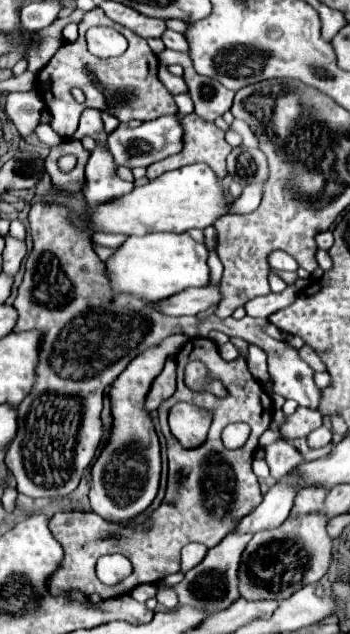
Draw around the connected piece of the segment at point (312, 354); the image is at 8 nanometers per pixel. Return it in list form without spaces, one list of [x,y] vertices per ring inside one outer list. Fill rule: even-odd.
[[[303,346],[303,348],[299,350],[299,356],[301,356],[301,360],[307,362],[311,368],[317,368],[319,372],[325,370],[325,364],[321,362],[321,358],[317,356],[317,352],[315,352],[311,346]]]

